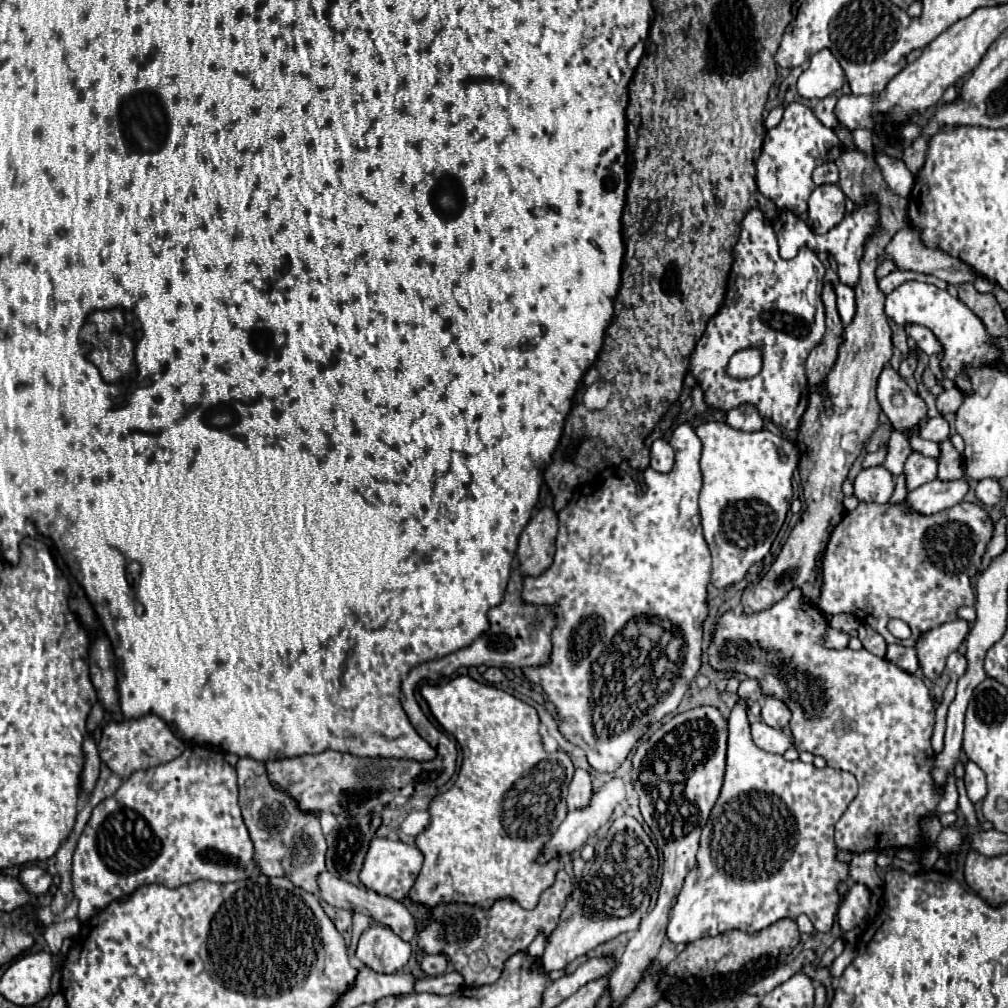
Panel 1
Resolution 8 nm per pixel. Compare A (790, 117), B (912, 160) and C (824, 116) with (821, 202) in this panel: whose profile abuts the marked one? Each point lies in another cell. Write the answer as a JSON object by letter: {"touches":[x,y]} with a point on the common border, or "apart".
{"A":{"touches":[807,201]},"B":"apart","C":"apart"}

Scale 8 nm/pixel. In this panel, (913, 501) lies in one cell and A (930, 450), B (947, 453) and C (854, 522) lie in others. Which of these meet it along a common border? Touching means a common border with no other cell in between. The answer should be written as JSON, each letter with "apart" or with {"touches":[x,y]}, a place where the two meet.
{"A":"apart","B":{"touches":[949,480]},"C":{"touches":[931,514]}}

